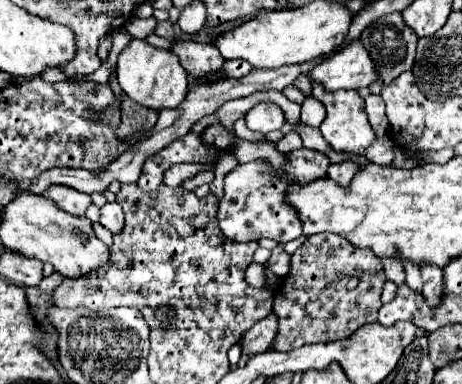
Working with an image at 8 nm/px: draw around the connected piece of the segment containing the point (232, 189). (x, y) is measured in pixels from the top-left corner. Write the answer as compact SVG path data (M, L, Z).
M306 147L290 151L280 169L272 169L268 161L250 161L238 165L224 179L224 197L218 207L218 225L222 233L232 241L258 241L268 237L280 245L298 239L302 235L302 225L300 217L296 217L296 209L290 209L286 203L288 185L308 185L310 181L324 179L328 165L330 161L326 155Z

